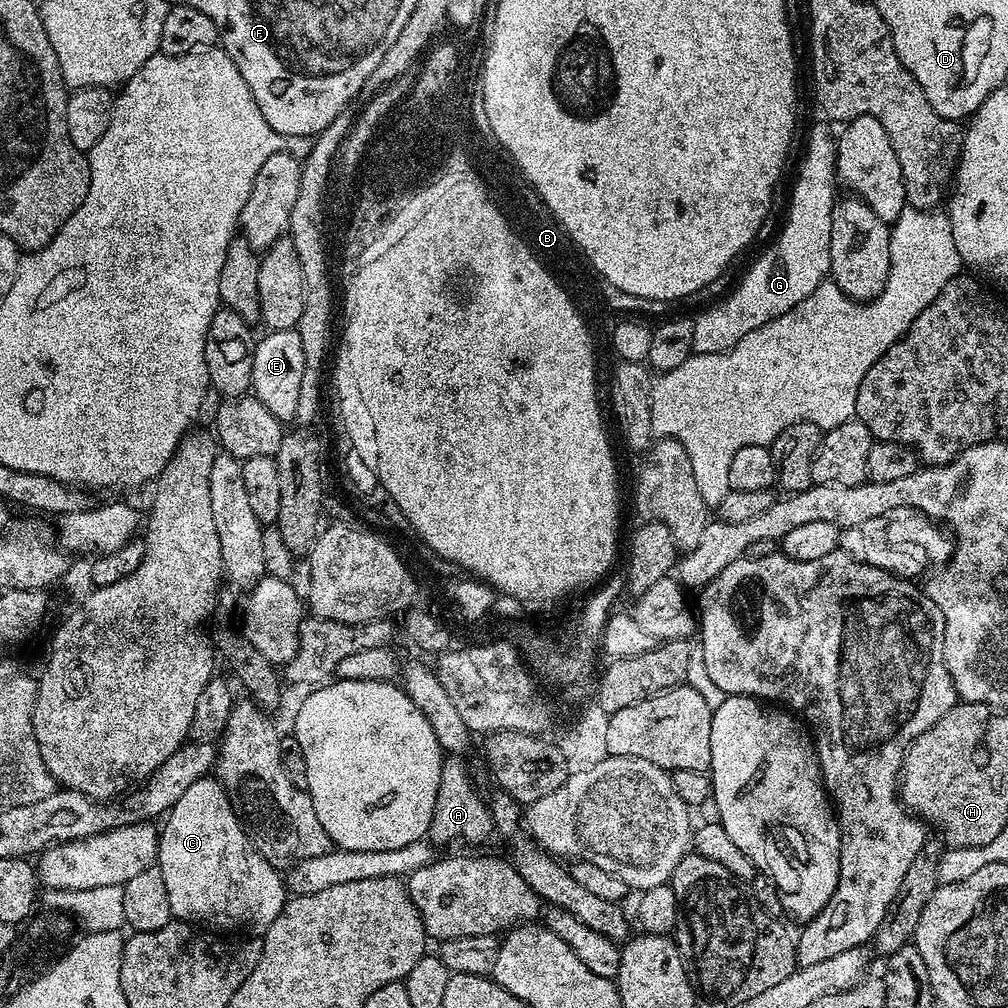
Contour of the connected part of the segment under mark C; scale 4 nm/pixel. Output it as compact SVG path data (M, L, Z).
M207 775L194 782L194 786L187 788L186 794L182 794L178 802L174 802L162 823L164 828L162 824L159 829L158 867L166 882L166 895L170 898L173 917L193 926L215 926L232 934L263 934L270 922L274 922L274 918L278 918L278 914L284 909L286 880L281 873L280 876L276 873L279 872L277 865L267 860L244 833L240 819L232 809L230 798L219 780Z

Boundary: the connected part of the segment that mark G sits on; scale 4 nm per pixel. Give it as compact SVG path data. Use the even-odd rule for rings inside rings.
M827 123L816 124L808 136L796 181L792 184L792 197L788 200L788 213L776 241L753 262L740 285L725 300L713 308L694 316L693 349L696 352L725 352L734 346L750 330L766 326L774 318L794 310L802 298L810 298L823 280L829 279L830 234L832 233L832 207L838 199L836 179L837 137L827 128Z

